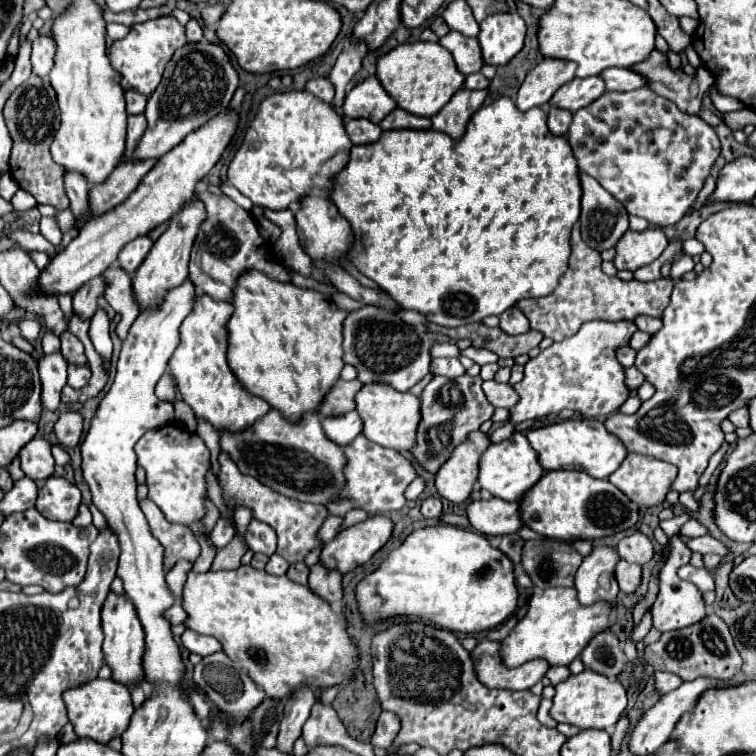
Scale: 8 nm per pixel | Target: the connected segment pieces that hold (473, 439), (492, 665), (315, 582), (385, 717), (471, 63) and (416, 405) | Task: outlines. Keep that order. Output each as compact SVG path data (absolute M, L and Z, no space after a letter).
M474 431L468 435L464 445L452 451L452 457L436 473L438 495L450 503L464 503L478 479L478 461L484 449L490 445L488 435Z
M482 639L470 653L474 661L474 673L478 681L488 689L512 689L512 691L530 689L532 685L542 681L542 677L548 671L548 663L540 659L508 669L500 663L498 651L500 651L500 643Z
M320 561L310 567L308 587L312 593L322 597L328 603L342 599L342 573L336 569L326 569Z
M382 711L380 719L376 723L376 731L372 735L372 745L388 749L392 745L392 741L396 739L398 731L400 731L400 719L390 711Z
M450 31L446 37L440 39L440 45L452 53L460 73L472 75L484 67L482 49L480 49L480 43L476 37L464 37L462 33Z
M364 385L356 397L356 411L364 423L364 435L382 447L396 449L400 453L408 453L416 443L416 429L420 423L420 399L412 393L400 393L390 385Z

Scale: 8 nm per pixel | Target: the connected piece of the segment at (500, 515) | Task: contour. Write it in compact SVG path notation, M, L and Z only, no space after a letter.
M492 497L490 501L472 501L468 505L468 519L482 535L510 535L524 527L520 505Z

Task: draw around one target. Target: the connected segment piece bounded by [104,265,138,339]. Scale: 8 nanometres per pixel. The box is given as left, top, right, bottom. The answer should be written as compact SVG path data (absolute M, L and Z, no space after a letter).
M112 265L108 271L104 271L104 299L108 305L122 315L122 321L116 325L116 333L120 339L126 337L130 325L138 317L138 305L132 297L132 277L120 269L120 265Z

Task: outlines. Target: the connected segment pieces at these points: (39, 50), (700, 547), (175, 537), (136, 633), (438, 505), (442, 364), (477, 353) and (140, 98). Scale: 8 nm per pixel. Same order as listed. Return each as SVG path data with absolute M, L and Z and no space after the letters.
M50 35L36 37L32 41L32 73L38 77L46 77L52 69L54 53L56 53L56 43Z
M702 535L702 537L698 537L698 539L690 539L690 541L686 541L686 545L688 545L688 549L692 549L692 551L698 551L698 553L718 553L718 555L724 555L726 553L726 549L720 545L720 541L716 541L714 537L710 537L710 535Z
M148 497L140 501L140 507L150 523L152 535L164 547L164 567L166 569L170 569L178 559L196 561L196 557L200 555L200 545L196 541L194 531L190 531L190 527L168 523L164 515L160 513L160 509L152 505L152 501L148 501Z
M108 593L102 609L102 629L104 629L104 661L112 669L112 679L120 681L128 689L132 689L132 681L144 681L144 669L142 669L142 655L144 655L144 631L140 625L140 619L134 611L132 601L128 597L118 597L114 593Z
M428 497L428 499L422 501L420 511L426 519L438 519L442 515L442 501L436 499L436 497Z
M432 359L430 371L434 375L444 375L444 377L460 377L466 373L466 369L458 359Z
M468 347L462 351L464 357L470 357L474 363L478 365L484 365L484 363L496 363L498 357L492 353L492 351L486 351L486 349L474 349L474 347Z
M126 91L126 113L128 115L136 115L136 113L144 113L148 97L144 97L142 93L136 91Z

